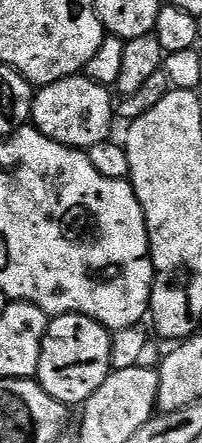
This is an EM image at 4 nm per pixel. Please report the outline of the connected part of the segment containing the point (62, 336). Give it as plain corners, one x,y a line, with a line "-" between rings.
61,313
53,316
44,333
40,348
38,380
55,401
63,401
69,407
87,401
98,387
102,387
112,372
112,340
109,330
94,319
81,313

